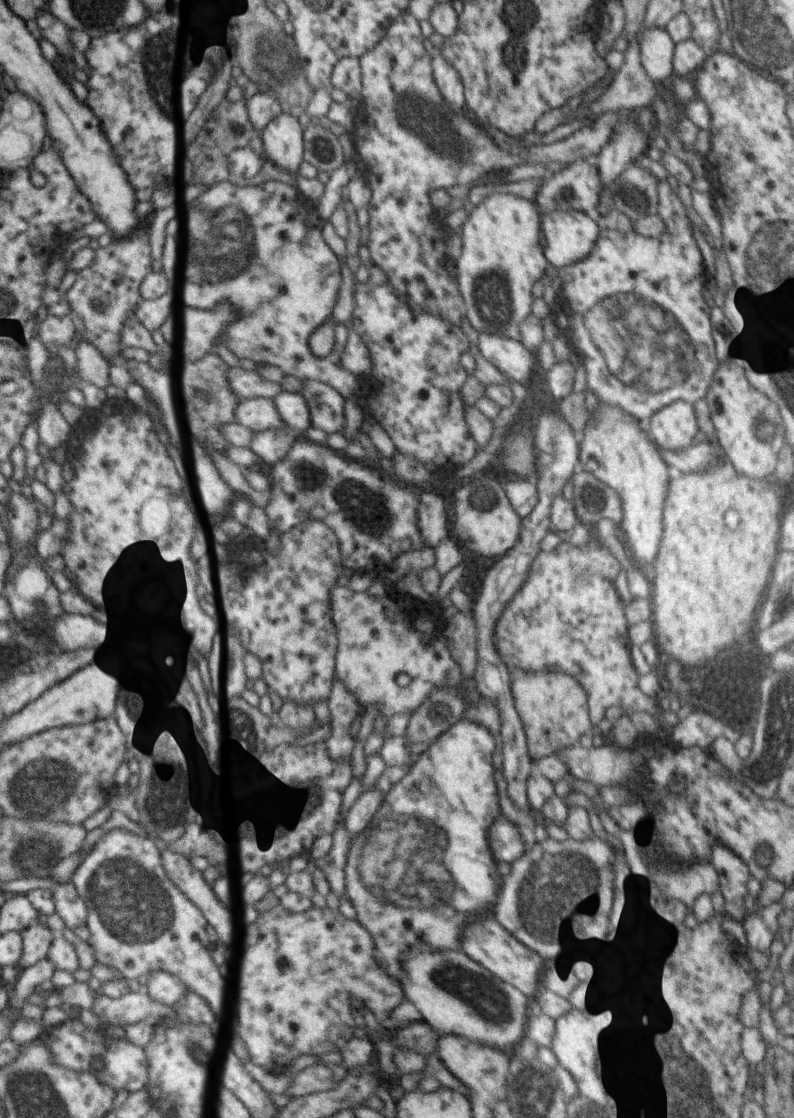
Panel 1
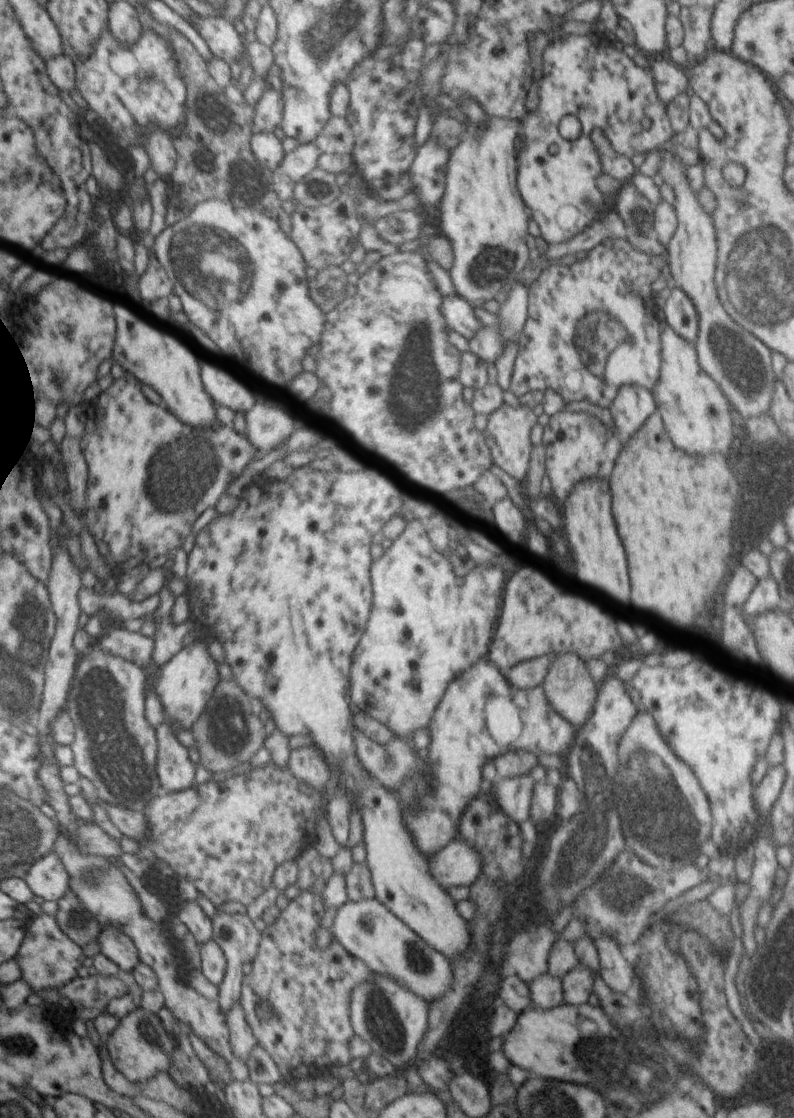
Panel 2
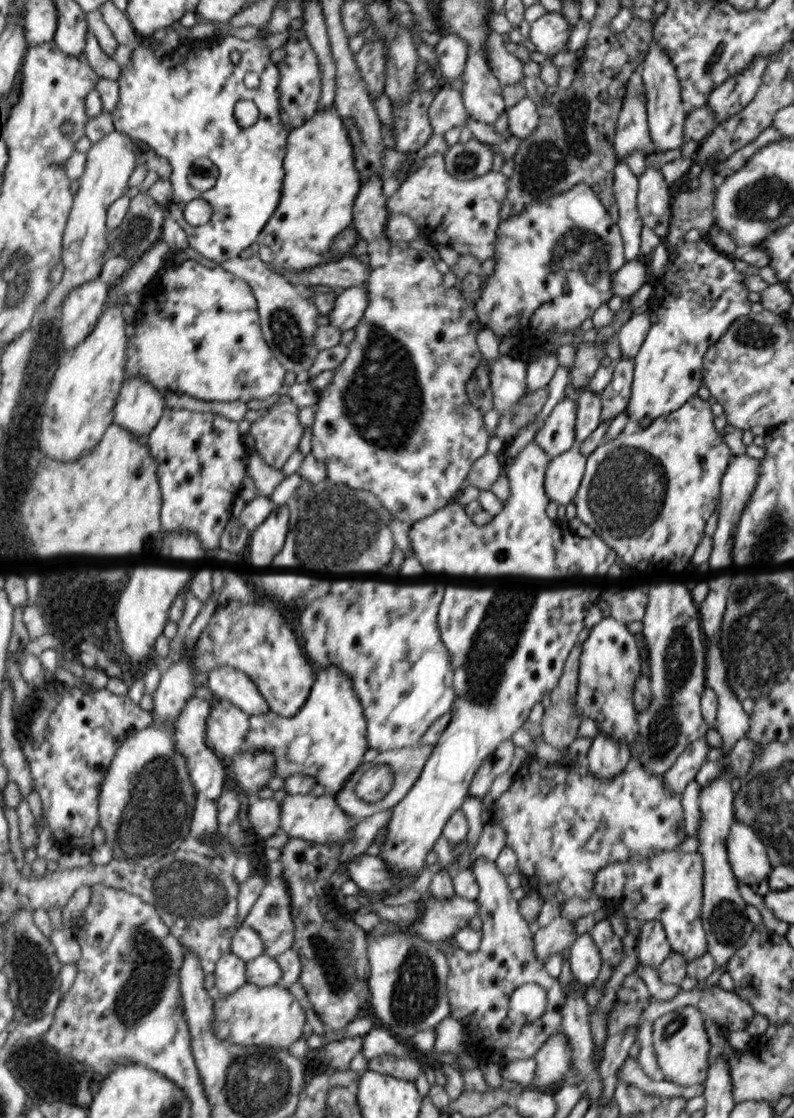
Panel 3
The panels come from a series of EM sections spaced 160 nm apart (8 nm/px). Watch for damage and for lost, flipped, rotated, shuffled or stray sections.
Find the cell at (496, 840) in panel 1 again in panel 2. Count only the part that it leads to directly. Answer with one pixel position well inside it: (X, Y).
(457, 865)

